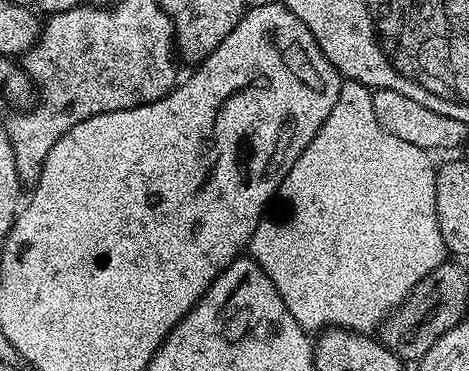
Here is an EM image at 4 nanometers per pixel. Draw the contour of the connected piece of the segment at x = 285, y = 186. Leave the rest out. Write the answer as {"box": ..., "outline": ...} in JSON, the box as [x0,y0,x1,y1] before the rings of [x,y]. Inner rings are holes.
{"box":[249,81,449,334],"outline":[[[344,81],[339,88],[339,99],[329,112],[325,124],[313,136],[311,143],[301,152],[297,164],[289,168],[285,180],[279,186],[278,201],[283,201],[283,218],[275,218],[272,222],[260,221],[258,228],[253,232],[249,243],[250,257],[273,280],[281,300],[285,300],[285,308],[308,332],[319,332],[324,328],[338,328],[340,330],[354,330],[356,334],[371,334],[378,331],[387,317],[397,309],[409,296],[409,292],[425,275],[433,272],[433,268],[443,265],[449,251],[445,240],[441,236],[439,217],[437,216],[437,200],[435,199],[435,171],[431,166],[432,155],[420,147],[385,132],[380,124],[377,124],[376,115],[373,112],[373,91],[369,86],[363,86],[359,82]]]}

